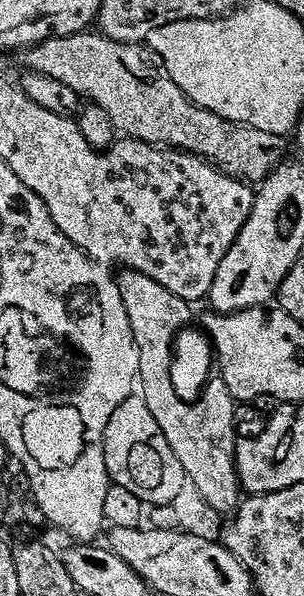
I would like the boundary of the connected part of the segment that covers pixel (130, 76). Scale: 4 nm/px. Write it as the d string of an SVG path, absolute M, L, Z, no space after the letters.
M85 29L74 35L52 37L34 43L31 47L25 48L21 55L27 72L55 78L56 81L74 90L83 100L104 109L104 113L108 115L108 121L112 121L115 132L121 133L125 138L139 139L145 143L151 143L153 147L173 147L176 151L187 151L193 155L199 155L224 174L251 185L261 183L279 163L287 158L287 140L283 136L264 133L264 129L252 129L252 125L216 117L216 113L192 102L161 70L153 71L148 60L138 59L134 51L137 50L133 43L112 41L104 34Z

